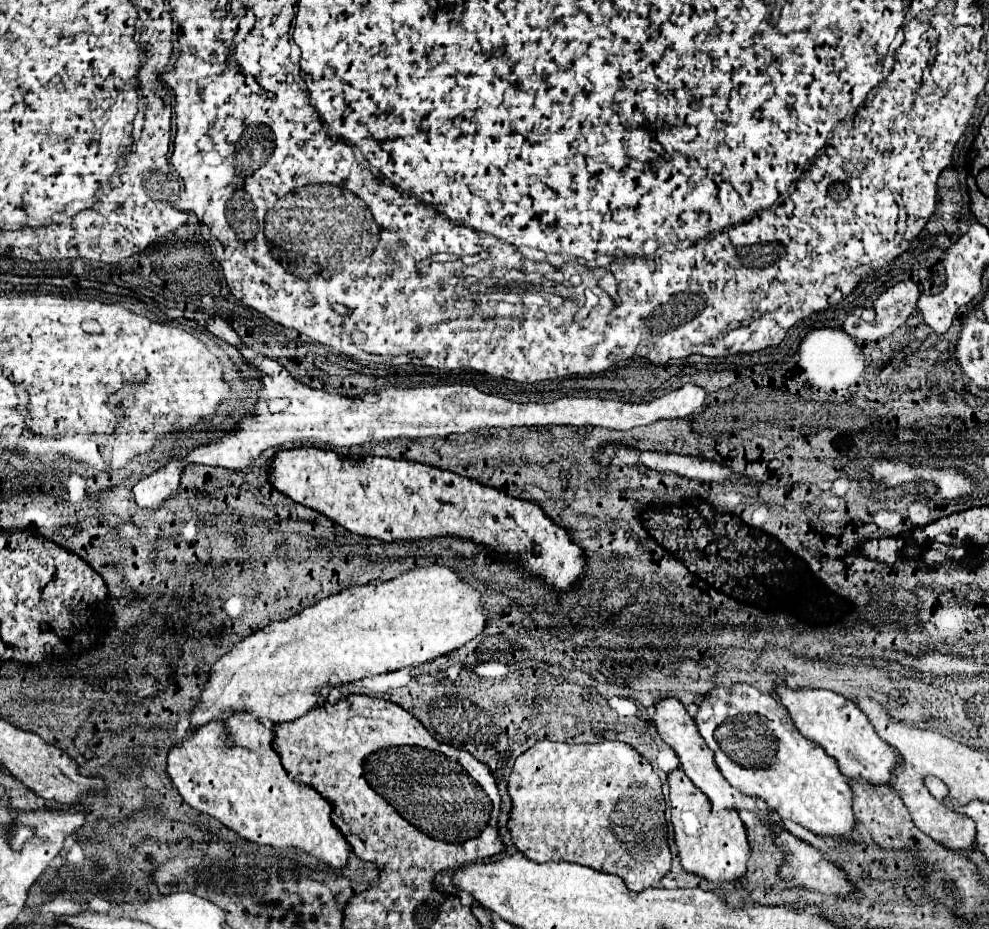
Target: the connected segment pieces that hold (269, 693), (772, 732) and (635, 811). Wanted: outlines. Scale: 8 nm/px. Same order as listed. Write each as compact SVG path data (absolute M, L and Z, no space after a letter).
M429 566L409 570L399 578L379 586L355 586L343 590L341 594L329 596L315 606L305 608L301 614L295 614L287 620L273 620L269 626L237 642L229 654L221 656L211 666L211 674L201 690L199 704L189 710L191 722L187 738L191 732L211 720L227 720L233 714L241 712L249 712L261 722L291 722L295 718L301 718L315 706L327 702L327 694L333 688L331 678L347 684L367 676L387 674L435 660L467 644L485 628L487 612L479 606L479 598L481 594L463 584L451 568Z
M735 684L731 688L717 688L709 696L705 696L699 712L695 716L701 736L705 738L707 746L715 752L715 762L723 776L737 788L739 792L761 798L775 810L781 818L793 820L795 824L803 826L805 830L817 836L831 836L831 838L845 838L853 832L857 820L853 814L853 790L847 778L841 774L837 762L825 754L821 746L807 740L789 718L785 706L769 696L759 692L747 684Z
M537 742L515 760L509 776L509 794L513 800L509 820L513 842L533 862L563 860L585 864L593 870L621 876L633 892L659 886L659 880L671 868L661 780L653 766L625 742Z

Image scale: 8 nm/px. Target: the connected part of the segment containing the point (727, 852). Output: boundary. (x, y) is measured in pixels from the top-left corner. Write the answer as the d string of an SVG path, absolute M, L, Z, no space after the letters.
M683 770L669 774L669 802L671 802L671 822L675 832L675 844L681 856L681 866L685 872L697 874L713 884L737 884L747 872L747 860L751 854L745 824L735 810L725 810L713 814L709 798L689 782Z

